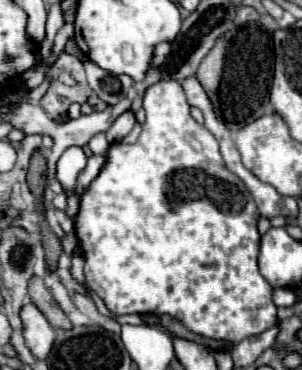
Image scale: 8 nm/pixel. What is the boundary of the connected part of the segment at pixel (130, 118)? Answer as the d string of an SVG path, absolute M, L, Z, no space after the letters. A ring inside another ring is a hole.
M132 110L122 112L122 114L114 120L114 124L110 126L110 130L106 132L108 142L110 142L110 144L112 144L112 142L120 142L120 140L132 130L134 124L136 124L136 114L134 114Z

